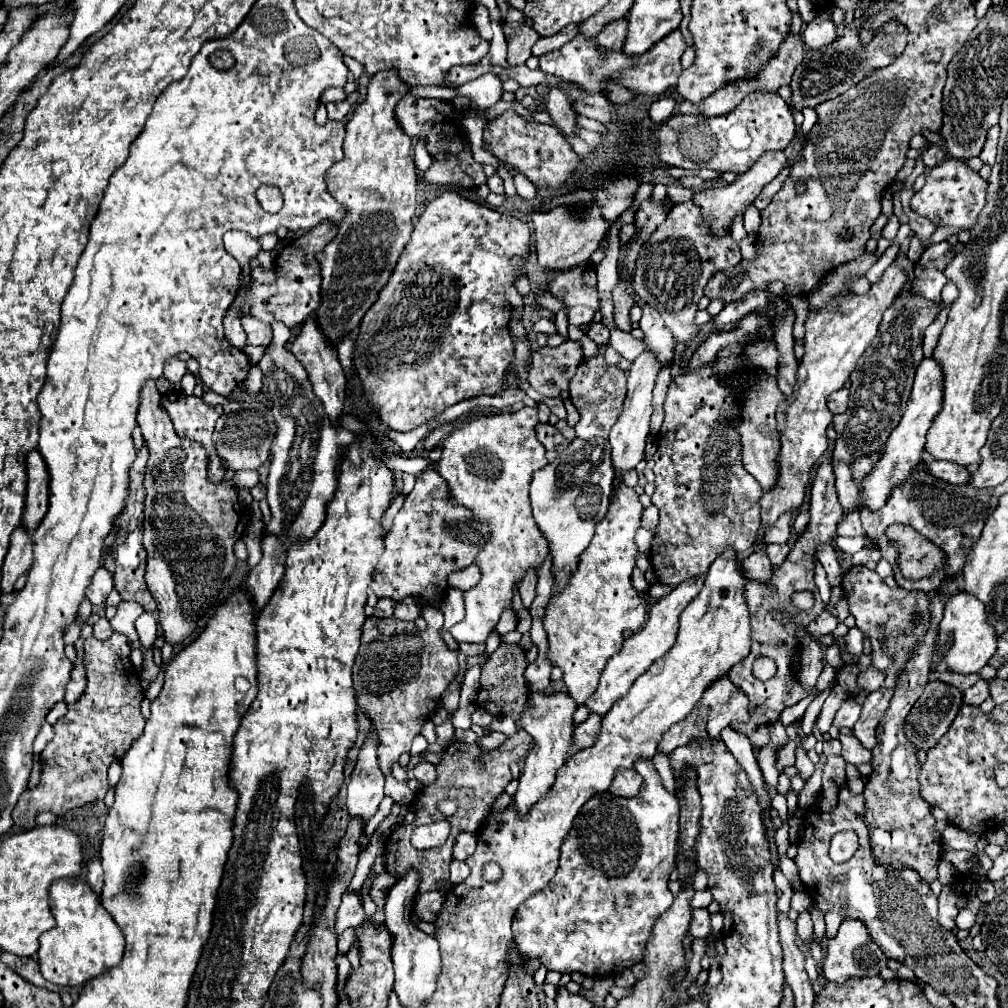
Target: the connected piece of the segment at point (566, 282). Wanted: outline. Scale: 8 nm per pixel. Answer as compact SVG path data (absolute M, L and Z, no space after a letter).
M588 262L576 264L572 268L556 270L556 276L548 282L548 290L560 298L566 306L582 304L592 308L594 312L600 308L600 296L598 288L592 288L592 292L584 292L584 272L588 270Z

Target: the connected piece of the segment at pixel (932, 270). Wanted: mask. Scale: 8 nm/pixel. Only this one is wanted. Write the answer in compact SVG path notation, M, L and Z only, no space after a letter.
M944 242L926 248L914 266L912 292L920 292L928 300L940 300L940 292L948 282L944 276L948 260L952 260L952 256L948 256L948 250L944 252Z

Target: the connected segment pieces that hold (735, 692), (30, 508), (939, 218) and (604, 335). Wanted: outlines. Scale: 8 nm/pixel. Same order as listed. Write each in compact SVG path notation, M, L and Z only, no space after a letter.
M728 676L718 680L718 684L712 684L708 692L704 692L702 702L706 700L708 706L712 706L710 720L708 720L708 736L720 738L720 732L730 726L732 720L748 722L748 698L740 688L732 684Z
M34 448L28 452L28 496L26 496L26 508L24 508L24 518L22 524L30 532L36 530L36 524L44 518L48 510L48 468L38 452Z
M946 158L944 164L932 168L926 174L926 184L922 190L918 190L912 196L910 208L920 216L932 220L936 226L972 228L976 224L980 210L986 204L986 188L988 188L988 182L982 180L976 172L972 172L966 162Z
M592 324L586 334L588 334L596 344L604 344L604 342L610 338L610 330L608 330L608 326L604 326L604 324Z

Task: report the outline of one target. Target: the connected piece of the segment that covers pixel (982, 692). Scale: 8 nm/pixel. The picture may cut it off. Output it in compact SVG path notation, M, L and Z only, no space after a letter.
M978 680L972 688L968 688L962 694L962 702L972 704L972 706L980 706L986 698L988 698L988 682L986 680Z

